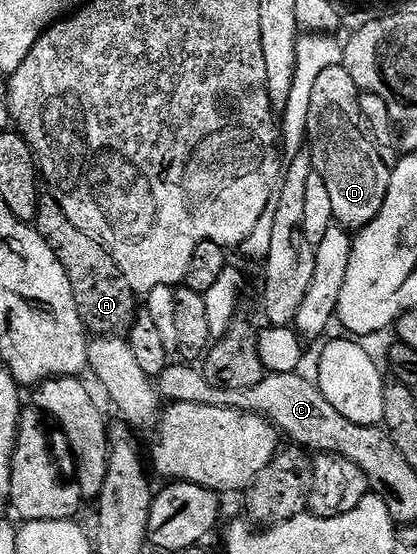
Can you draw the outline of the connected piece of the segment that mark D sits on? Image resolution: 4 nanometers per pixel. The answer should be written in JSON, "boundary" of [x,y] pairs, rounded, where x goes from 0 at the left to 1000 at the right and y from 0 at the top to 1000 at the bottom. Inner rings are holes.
{"boundary":[[[823,117],[775,125],[772,135],[755,144],[755,162],[746,166],[746,204],[736,204],[736,271],[751,282],[751,307],[775,319],[775,334],[784,334],[801,397],[830,413],[863,413],[899,399],[928,356],[938,301],[923,296],[914,282],[916,267],[897,251],[885,220],[866,202],[866,171],[842,132],[832,132]]]}

